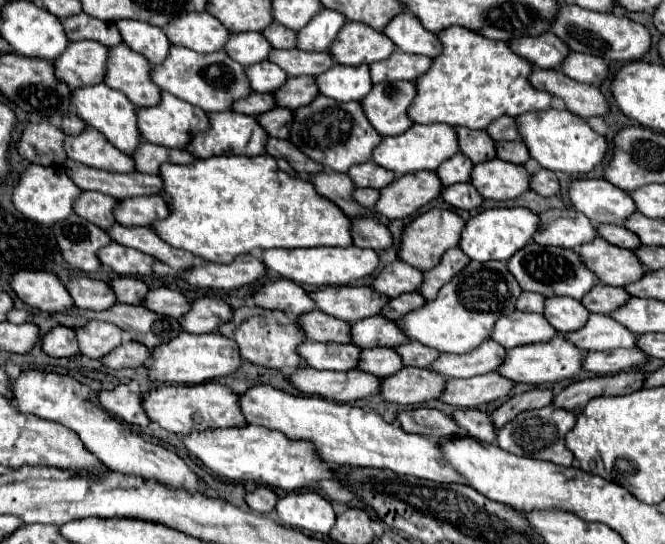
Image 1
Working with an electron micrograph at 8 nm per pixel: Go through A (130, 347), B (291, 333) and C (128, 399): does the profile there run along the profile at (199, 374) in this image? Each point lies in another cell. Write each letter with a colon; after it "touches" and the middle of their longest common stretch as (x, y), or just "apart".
A: touches (151, 357)
B: touches (234, 340)
C: apart

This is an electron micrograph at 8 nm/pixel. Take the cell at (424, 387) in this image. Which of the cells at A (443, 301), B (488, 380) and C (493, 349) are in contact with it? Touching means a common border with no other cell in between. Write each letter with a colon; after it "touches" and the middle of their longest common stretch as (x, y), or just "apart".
A: apart
B: touches (444, 389)
C: touches (439, 372)

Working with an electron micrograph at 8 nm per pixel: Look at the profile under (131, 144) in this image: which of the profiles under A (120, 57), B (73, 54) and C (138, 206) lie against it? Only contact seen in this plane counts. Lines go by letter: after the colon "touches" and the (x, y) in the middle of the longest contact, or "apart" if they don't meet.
A: touches (122, 92)
B: touches (88, 84)
C: apart

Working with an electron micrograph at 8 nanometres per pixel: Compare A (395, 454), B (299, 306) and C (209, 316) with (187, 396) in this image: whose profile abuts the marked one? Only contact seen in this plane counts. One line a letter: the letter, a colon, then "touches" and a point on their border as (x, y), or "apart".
A: touches (240, 409)
B: apart
C: apart

